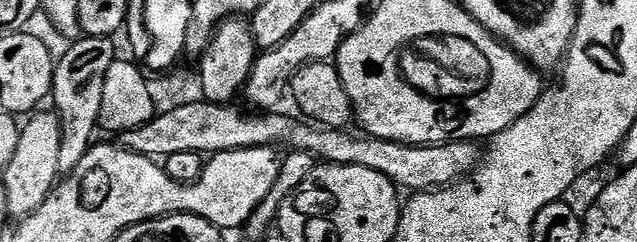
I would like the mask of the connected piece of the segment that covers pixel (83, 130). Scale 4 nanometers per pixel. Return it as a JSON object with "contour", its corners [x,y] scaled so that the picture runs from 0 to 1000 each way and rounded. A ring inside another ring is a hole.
{"contour":[[[135,153],[111,174],[100,219],[100,240],[89,248],[82,306],[82,376],[78,388],[85,463],[94,488],[94,603],[91,607],[91,690],[96,719],[105,723],[129,665],[129,640],[146,595],[144,562],[154,550],[157,463],[160,459],[160,355],[166,343],[163,314],[173,293],[185,219],[174,153]]]}

